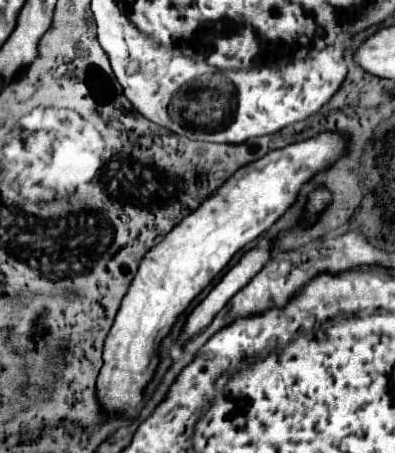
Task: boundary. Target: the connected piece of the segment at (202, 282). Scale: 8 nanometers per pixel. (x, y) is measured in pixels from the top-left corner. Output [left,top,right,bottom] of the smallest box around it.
[97,130,349,412]

